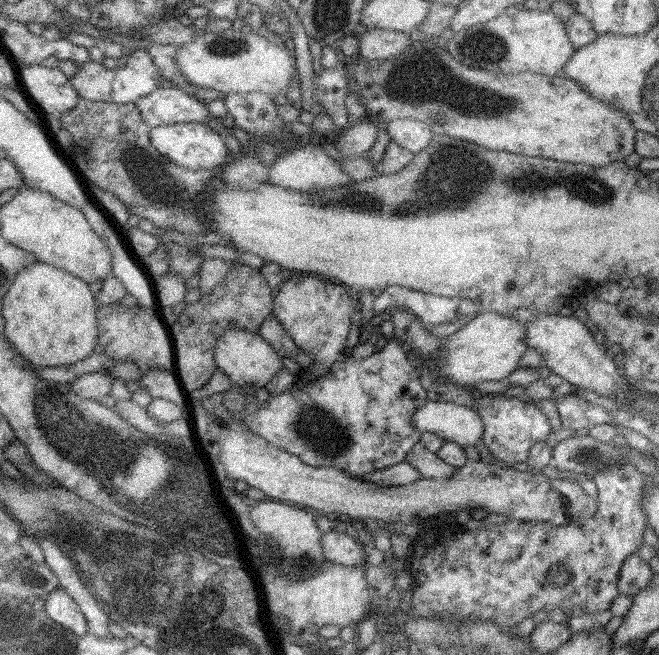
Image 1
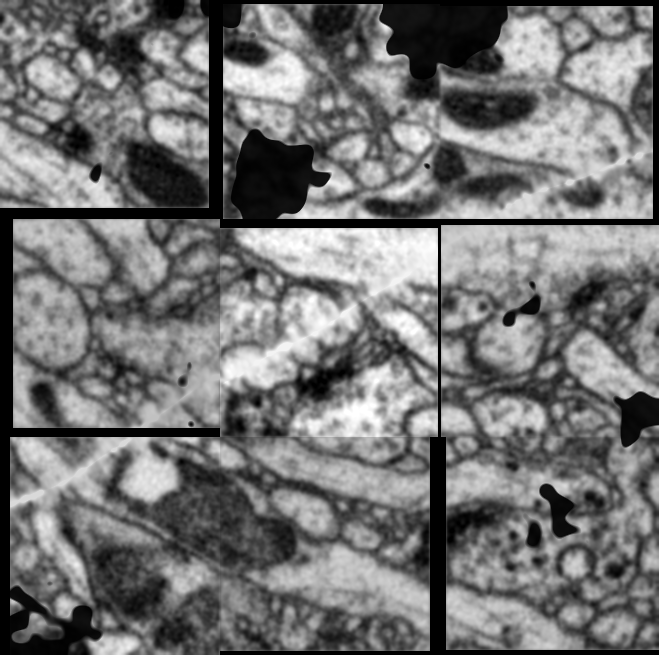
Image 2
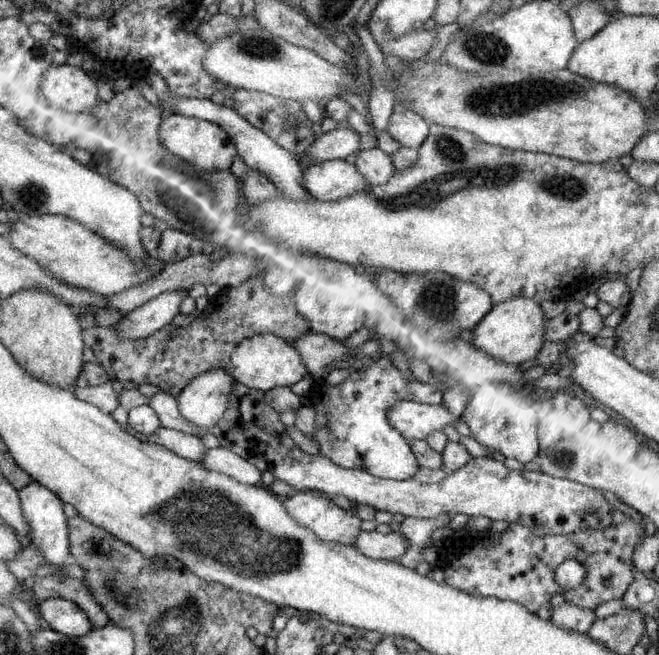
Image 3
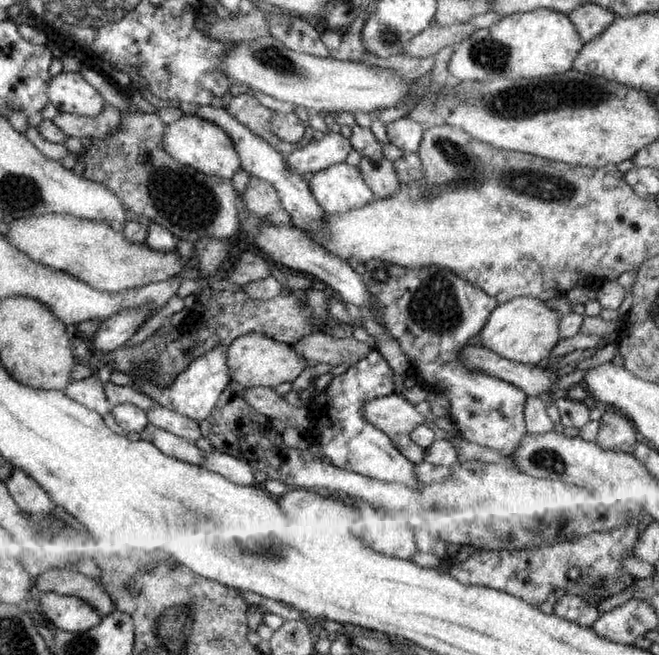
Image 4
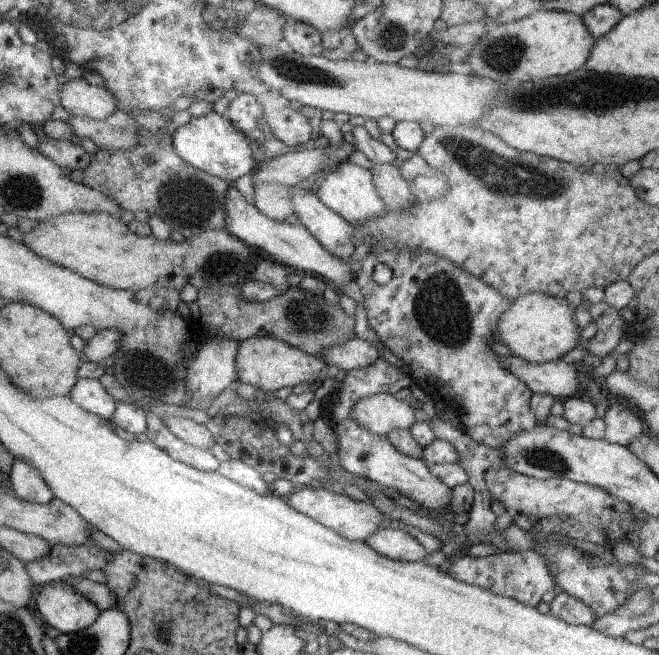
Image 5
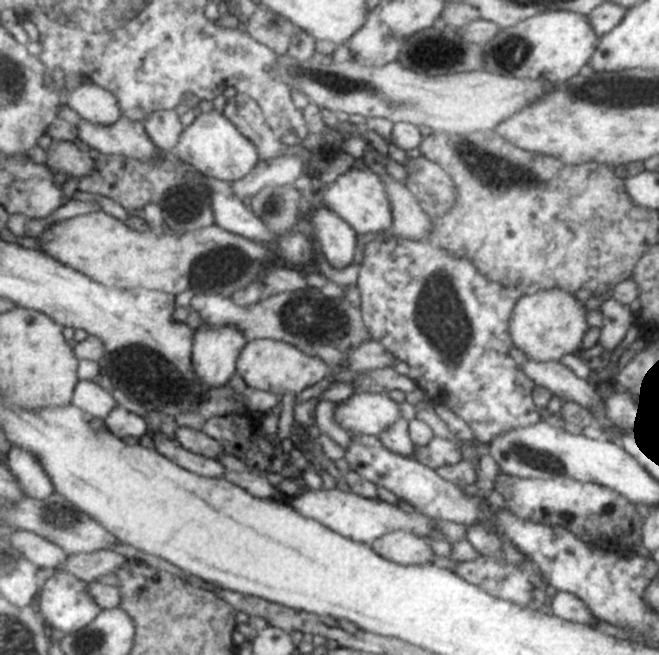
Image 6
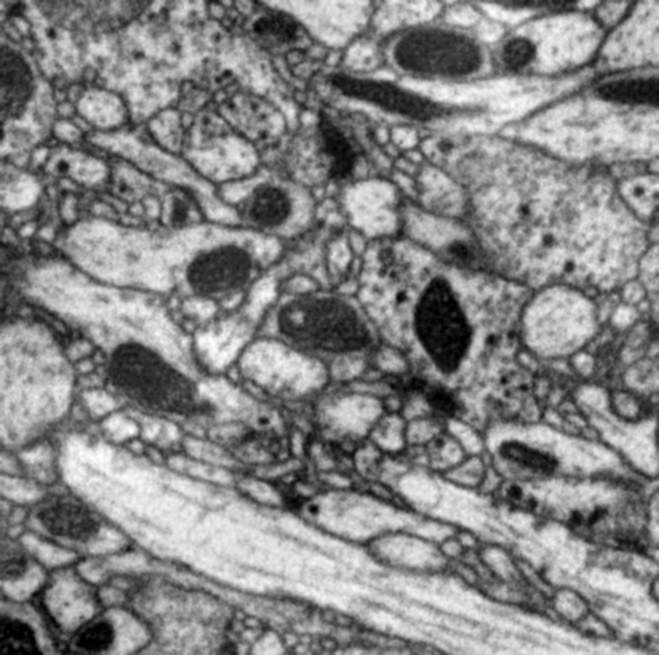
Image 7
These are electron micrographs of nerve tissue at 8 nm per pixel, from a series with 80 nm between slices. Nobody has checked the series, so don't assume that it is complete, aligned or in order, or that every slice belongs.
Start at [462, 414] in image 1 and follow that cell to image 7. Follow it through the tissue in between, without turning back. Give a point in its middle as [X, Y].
[341, 417]

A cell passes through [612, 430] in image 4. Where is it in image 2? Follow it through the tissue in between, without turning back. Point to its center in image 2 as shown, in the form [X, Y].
[521, 557]

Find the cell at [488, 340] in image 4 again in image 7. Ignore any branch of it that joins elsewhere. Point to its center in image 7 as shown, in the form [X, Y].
[560, 322]

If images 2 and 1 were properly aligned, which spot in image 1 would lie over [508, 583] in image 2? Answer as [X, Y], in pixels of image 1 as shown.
[487, 596]

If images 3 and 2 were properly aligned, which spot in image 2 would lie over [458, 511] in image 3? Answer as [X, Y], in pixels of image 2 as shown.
[464, 500]

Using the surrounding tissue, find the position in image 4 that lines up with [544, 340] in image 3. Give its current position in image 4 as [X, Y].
[544, 343]

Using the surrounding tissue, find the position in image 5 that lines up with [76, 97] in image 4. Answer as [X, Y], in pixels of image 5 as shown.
[81, 97]

